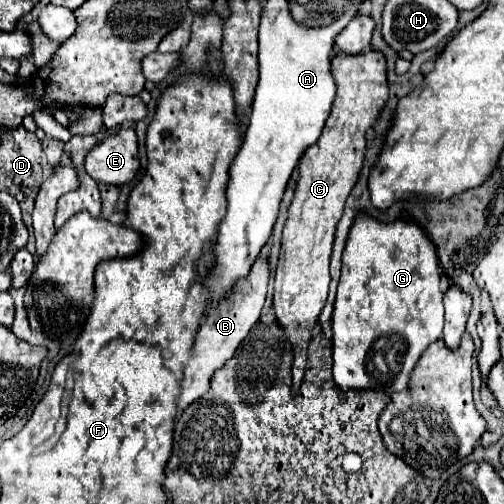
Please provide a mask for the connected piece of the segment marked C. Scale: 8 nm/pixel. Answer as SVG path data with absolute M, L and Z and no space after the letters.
M381 51L361 55L337 53L331 61L337 83L337 95L331 115L323 127L321 137L313 143L299 161L299 179L289 219L283 229L283 245L275 271L273 307L279 325L283 325L287 339L295 347L293 363L293 389L299 389L305 363L307 345L313 335L313 325L319 319L329 291L329 255L335 239L337 223L343 215L345 201L357 183L365 159L365 133L379 119L385 103L389 101L387 89L387 61Z

